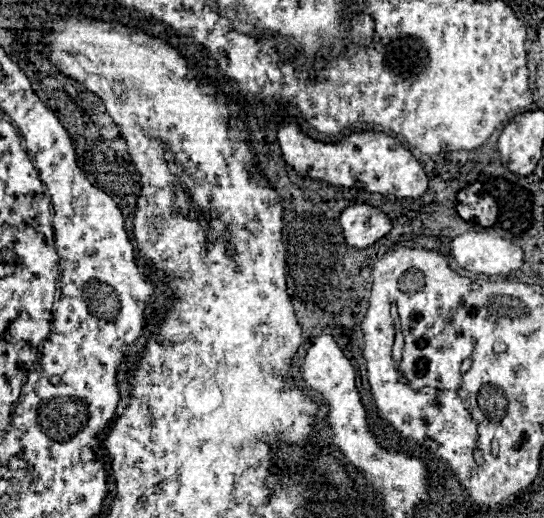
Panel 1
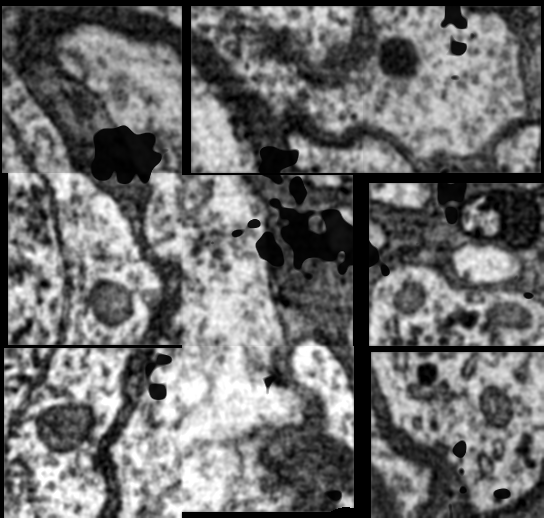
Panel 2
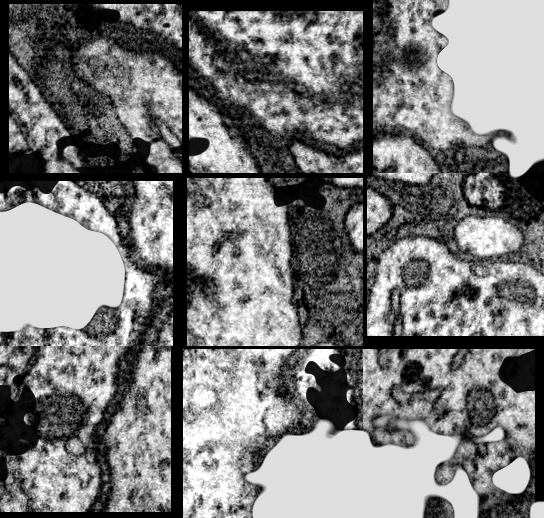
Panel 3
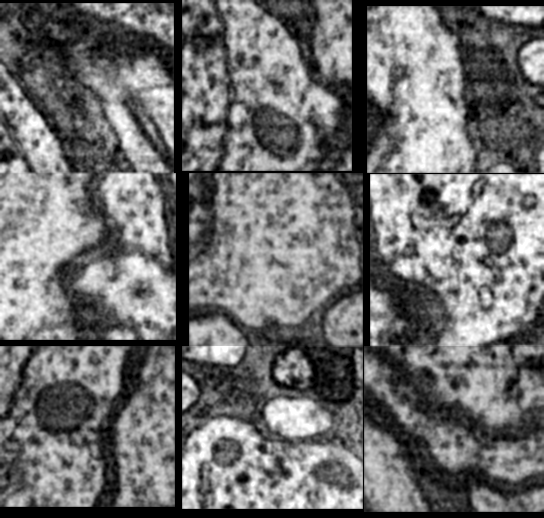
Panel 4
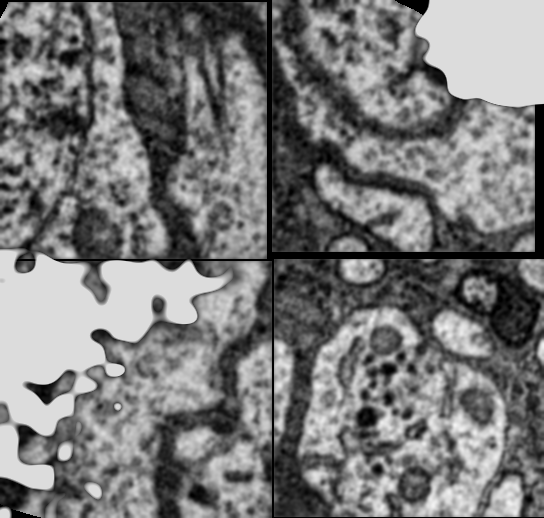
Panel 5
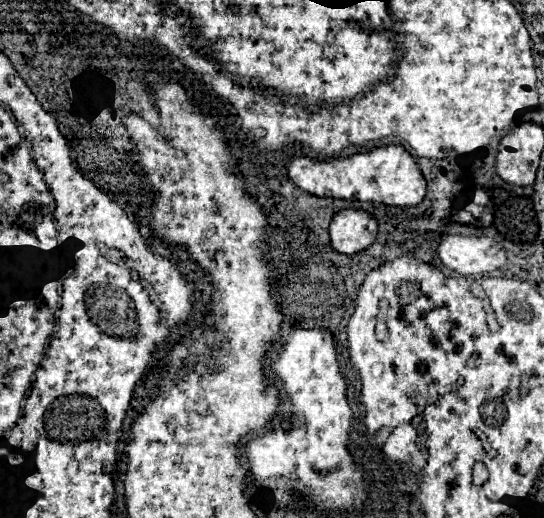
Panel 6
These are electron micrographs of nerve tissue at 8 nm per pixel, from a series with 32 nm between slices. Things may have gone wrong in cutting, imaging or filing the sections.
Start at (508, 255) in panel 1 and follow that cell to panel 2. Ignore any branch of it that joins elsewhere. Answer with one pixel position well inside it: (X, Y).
(483, 264)

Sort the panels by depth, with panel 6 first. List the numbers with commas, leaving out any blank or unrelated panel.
6, 5, 4, 3, 2, 1

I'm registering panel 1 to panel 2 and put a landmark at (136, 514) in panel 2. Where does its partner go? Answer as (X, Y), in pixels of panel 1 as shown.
(136, 503)

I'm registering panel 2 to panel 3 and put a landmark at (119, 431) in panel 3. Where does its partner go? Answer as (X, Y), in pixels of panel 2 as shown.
(130, 446)

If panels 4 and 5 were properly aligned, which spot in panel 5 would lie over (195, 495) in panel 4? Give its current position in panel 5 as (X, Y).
(339, 366)

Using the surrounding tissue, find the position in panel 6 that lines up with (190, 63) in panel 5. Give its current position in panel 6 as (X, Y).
(122, 109)

